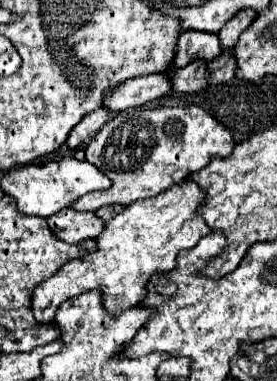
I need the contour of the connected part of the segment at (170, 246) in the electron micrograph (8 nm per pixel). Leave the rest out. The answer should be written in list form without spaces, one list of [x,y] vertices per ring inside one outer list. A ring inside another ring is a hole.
[[[183,180],[153,198],[137,200],[133,206],[123,208],[111,222],[105,224],[103,232],[95,238],[97,252],[87,254],[85,258],[69,260],[69,264],[65,264],[57,274],[33,290],[31,306],[35,322],[53,322],[53,316],[61,302],[89,290],[101,292],[103,306],[109,316],[119,316],[123,310],[137,306],[137,302],[145,298],[145,282],[149,282],[155,272],[171,270],[181,250],[193,248],[199,238],[213,232],[209,226],[205,226],[201,214],[197,214],[201,202],[201,188],[195,182]]]

